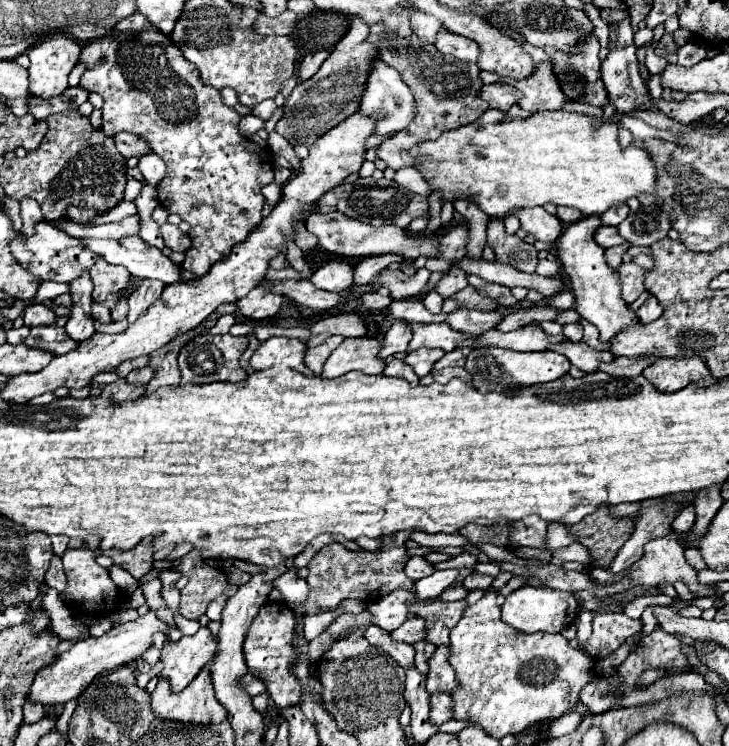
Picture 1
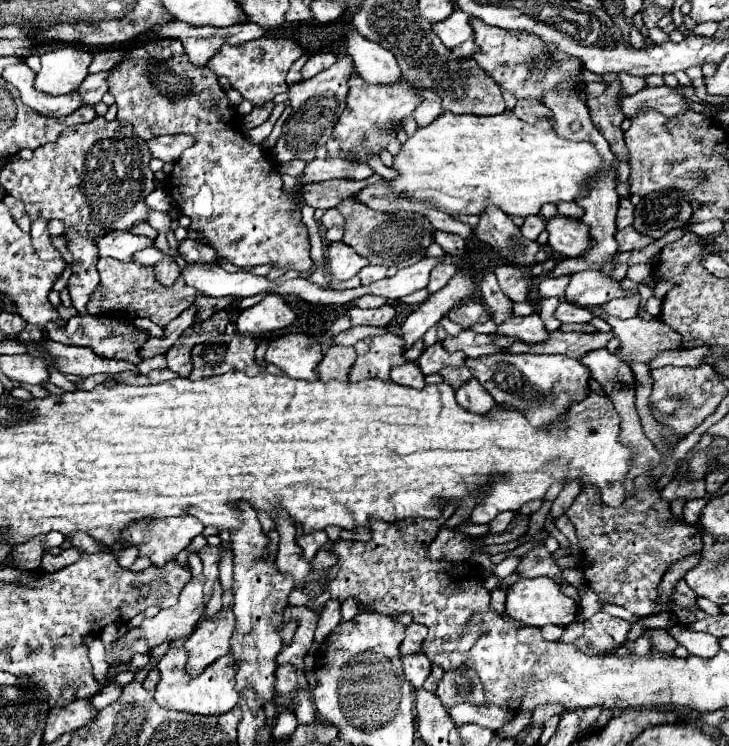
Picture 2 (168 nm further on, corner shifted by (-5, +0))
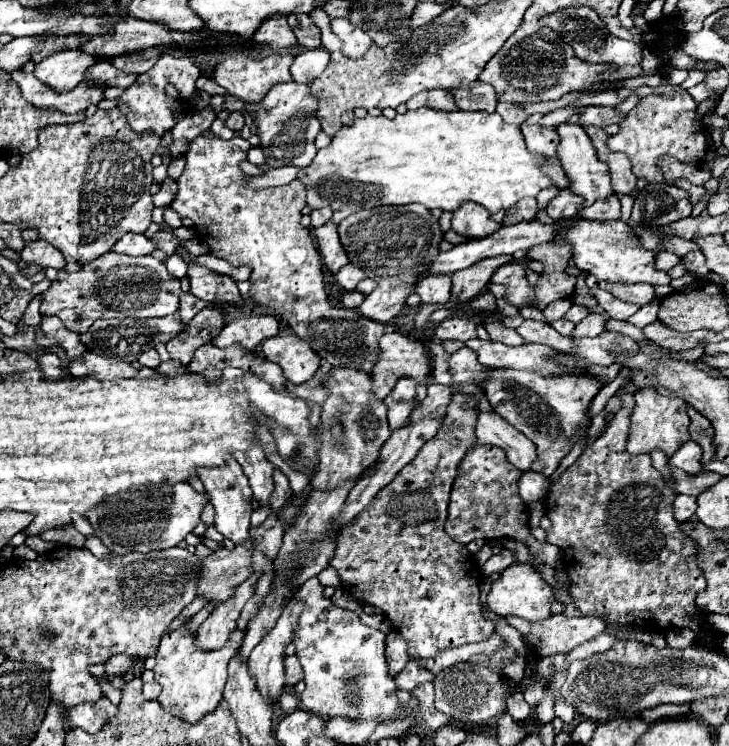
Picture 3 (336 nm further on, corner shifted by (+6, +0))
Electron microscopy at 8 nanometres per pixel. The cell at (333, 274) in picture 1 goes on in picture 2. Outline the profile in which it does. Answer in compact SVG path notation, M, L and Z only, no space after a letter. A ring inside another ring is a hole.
M338 241L328 247L328 269L330 275L338 281L346 281L360 273L362 267L368 265L368 259L360 257L352 247Z

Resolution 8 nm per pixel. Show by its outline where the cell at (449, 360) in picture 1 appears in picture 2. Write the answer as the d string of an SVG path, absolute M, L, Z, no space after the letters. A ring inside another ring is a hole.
M460 365L460 367L444 367L444 369L440 371L440 375L442 375L444 381L450 383L454 389L456 389L460 383L468 381L468 377L472 377L468 365Z

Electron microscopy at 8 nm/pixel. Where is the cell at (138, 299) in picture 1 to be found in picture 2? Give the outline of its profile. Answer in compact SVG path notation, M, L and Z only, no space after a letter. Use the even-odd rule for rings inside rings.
M168 257L168 259L164 259L164 263L158 263L156 267L154 267L154 273L156 273L156 281L162 285L162 287L168 287L168 285L172 285L176 279L178 279L178 275L176 275L176 261L174 261L174 257Z

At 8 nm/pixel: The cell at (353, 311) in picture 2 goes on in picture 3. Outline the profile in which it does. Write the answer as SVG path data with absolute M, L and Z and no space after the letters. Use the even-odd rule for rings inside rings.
M385 205L375 209L361 209L339 223L339 237L349 261L363 271L399 271L397 275L377 277L377 289L365 297L359 311L373 321L389 323L403 309L405 299L415 291L421 277L427 275L429 263L439 255L443 231L439 219L423 205Z

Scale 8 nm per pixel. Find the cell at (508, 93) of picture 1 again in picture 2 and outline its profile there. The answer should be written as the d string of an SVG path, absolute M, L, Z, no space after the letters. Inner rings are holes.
M518 99L512 113L526 123L536 123L536 119L546 119L548 117L548 109L544 107L544 103L534 101L534 99Z

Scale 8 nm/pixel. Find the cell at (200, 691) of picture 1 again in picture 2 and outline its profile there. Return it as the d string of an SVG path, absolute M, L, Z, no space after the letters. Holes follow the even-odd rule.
M168 649L168 653L158 663L160 681L158 681L156 693L154 693L156 703L164 709L184 711L184 713L194 713L194 715L222 715L222 713L230 711L238 703L238 693L234 689L236 667L228 669L228 663L232 663L232 659L220 657L208 669L204 669L202 675L192 679L192 677L184 675L186 657L188 655L184 649Z

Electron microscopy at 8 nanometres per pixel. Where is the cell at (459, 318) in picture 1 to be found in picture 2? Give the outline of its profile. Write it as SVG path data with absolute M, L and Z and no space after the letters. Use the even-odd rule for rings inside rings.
M532 313L528 317L508 317L506 321L496 325L496 335L506 335L512 339L520 339L526 343L538 343L540 339L548 337L548 331L542 325L542 319Z

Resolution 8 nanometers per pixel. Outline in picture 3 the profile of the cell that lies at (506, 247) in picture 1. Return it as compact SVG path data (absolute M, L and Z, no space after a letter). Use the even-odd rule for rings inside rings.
M473 201L463 203L453 213L453 231L465 237L485 237L491 235L501 225L489 217L489 211Z

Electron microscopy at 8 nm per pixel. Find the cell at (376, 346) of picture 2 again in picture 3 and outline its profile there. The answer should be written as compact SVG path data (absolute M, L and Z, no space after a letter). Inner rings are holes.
M385 333L379 339L379 347L381 355L371 373L373 393L379 399L385 399L401 377L411 377L417 383L429 377L431 359L421 341L401 333Z

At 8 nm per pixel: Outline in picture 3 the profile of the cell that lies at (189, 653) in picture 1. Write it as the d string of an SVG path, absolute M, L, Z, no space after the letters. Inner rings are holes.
M253 573L243 585L239 585L233 597L229 597L227 601L215 607L215 611L207 617L207 621L201 623L201 627L197 629L197 635L195 635L197 647L205 651L223 647L225 637L229 637L229 633L237 627L237 619L243 605L251 599L251 595L255 595L253 591L257 587L257 581L259 581L259 575Z

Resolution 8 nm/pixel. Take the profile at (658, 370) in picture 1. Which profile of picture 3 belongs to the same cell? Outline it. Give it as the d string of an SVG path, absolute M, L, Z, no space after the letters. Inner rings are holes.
M653 387L637 389L625 451L629 455L643 455L643 453L651 453L651 451L659 449L667 457L671 457L683 443L687 443L691 439L689 437L689 415L687 415L685 407L687 407L687 403L683 399L665 397L665 395L657 393Z

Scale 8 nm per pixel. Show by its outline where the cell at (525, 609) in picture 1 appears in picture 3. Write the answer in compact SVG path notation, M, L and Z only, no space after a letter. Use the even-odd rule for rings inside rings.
M513 563L505 571L501 571L501 577L493 581L493 587L487 595L487 605L495 615L507 617L507 615L517 615L527 621L537 621L537 619L547 619L551 615L549 607L555 599L555 593L551 585L541 577L539 571L535 571L533 565L525 563Z

